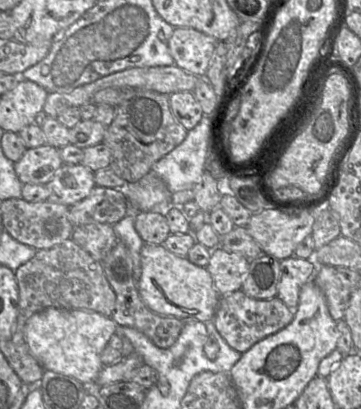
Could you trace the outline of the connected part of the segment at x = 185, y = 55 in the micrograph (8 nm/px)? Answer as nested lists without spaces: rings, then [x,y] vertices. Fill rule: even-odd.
[[[177,27],[168,42],[175,65],[204,78],[210,66],[217,40],[194,28]]]

